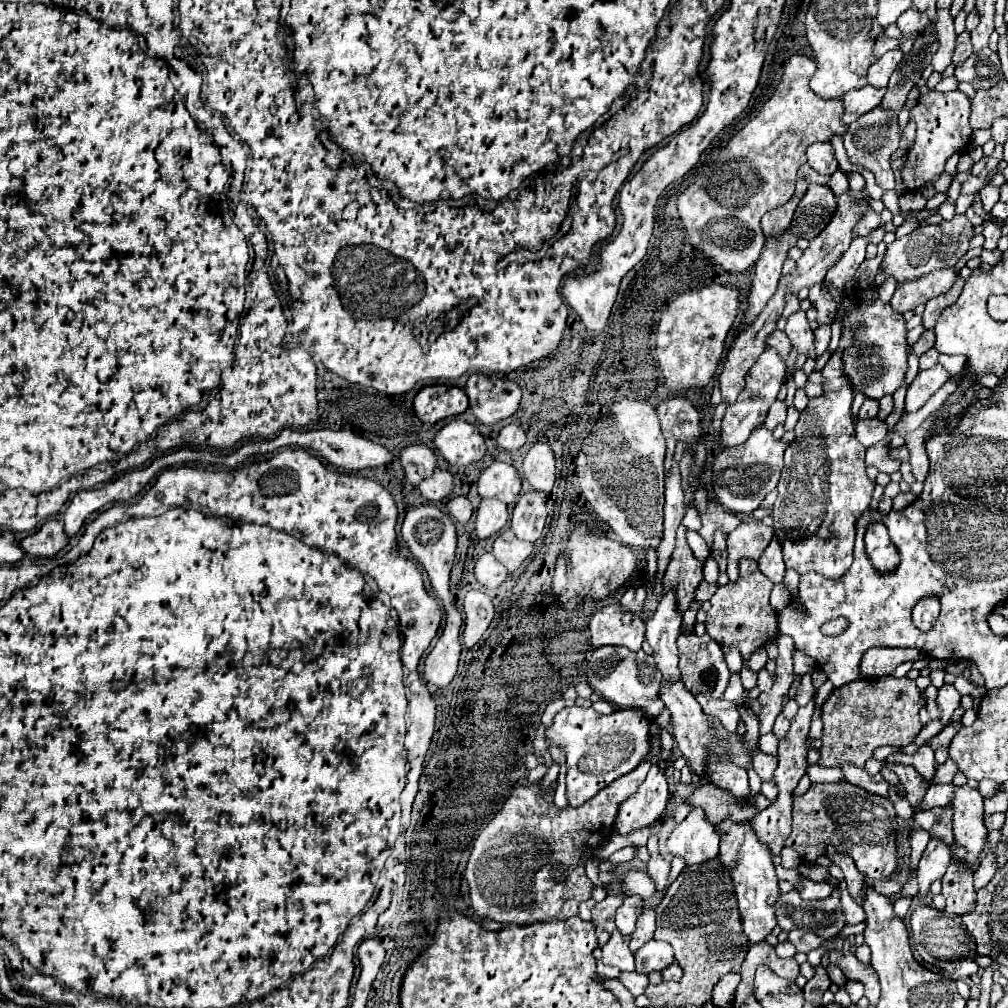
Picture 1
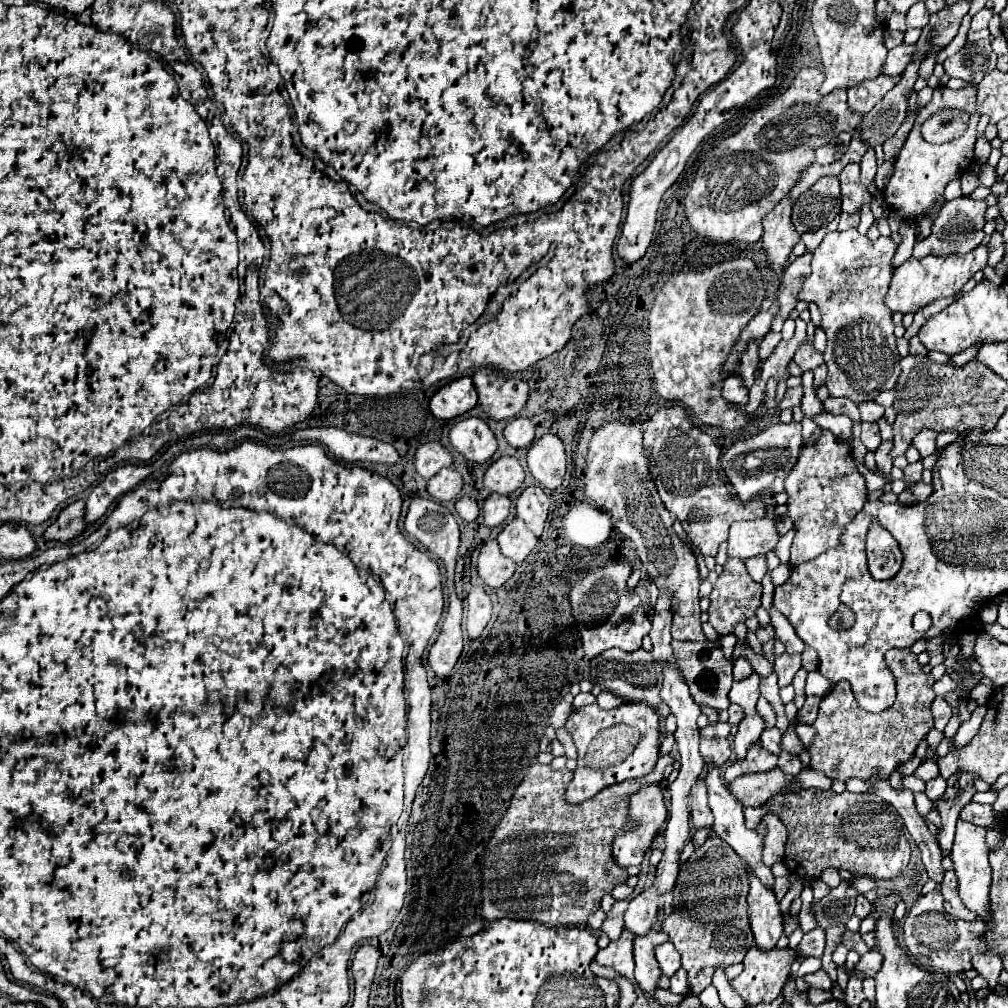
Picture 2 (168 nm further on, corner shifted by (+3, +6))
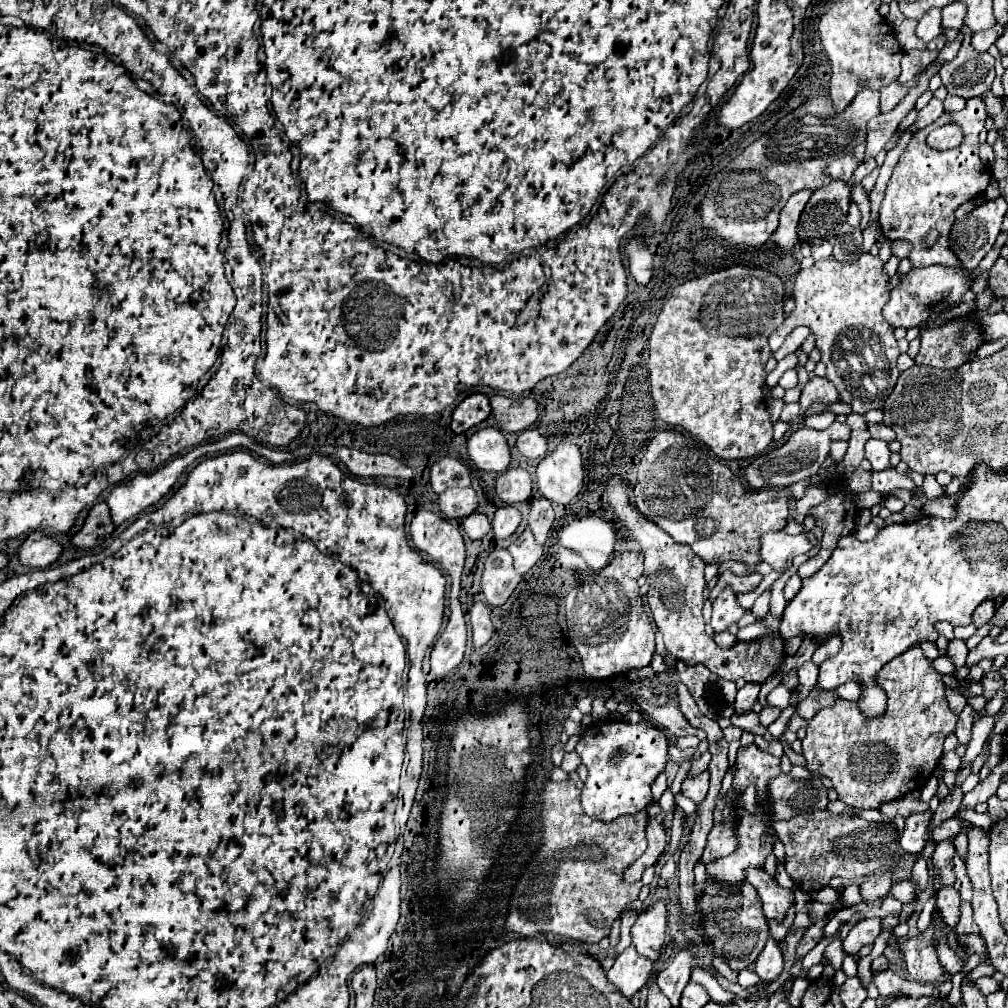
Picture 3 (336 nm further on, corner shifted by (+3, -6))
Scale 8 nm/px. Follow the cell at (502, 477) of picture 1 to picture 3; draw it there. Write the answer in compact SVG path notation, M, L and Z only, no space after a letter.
M510 468L498 478L496 494L506 504L526 502L532 496L532 476L522 468Z

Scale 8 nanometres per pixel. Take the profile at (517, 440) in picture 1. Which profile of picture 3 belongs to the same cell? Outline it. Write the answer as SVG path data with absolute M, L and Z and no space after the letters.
M524 430L518 436L516 448L526 456L526 458L544 458L548 452L548 444L546 438L540 436L540 432L536 430Z

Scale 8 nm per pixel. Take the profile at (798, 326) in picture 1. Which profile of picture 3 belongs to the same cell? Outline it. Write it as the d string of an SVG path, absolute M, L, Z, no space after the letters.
M816 376L804 386L800 402L798 402L800 404L798 418L804 418L804 414L808 412L808 408L814 402L820 402L820 404L836 404L838 402L838 392L836 392L834 384L830 384L830 380Z

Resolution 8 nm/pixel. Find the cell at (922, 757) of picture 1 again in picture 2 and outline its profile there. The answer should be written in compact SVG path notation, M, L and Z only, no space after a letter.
M936 776L926 782L926 796L934 802L938 796L942 796L946 790L946 780L942 776Z

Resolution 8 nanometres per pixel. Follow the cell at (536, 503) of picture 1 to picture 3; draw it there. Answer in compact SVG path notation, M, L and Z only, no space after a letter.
M534 498L530 518L528 518L528 526L534 532L534 538L538 544L546 542L546 536L552 528L552 522L554 522L552 504L546 498Z

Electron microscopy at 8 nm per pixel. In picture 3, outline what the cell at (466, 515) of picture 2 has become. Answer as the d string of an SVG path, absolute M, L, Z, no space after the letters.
M474 512L466 520L462 520L462 528L472 540L482 540L492 530L492 524L482 512Z

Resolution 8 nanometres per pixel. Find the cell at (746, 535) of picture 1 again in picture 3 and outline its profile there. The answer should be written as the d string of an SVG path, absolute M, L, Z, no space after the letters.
M768 532L760 538L760 544L762 560L768 562L774 570L782 570L788 558L796 554L808 554L814 548L808 534L790 536L786 532Z

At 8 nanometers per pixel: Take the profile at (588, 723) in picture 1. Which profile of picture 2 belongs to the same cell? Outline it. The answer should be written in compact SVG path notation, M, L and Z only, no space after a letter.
M626 702L614 710L602 710L598 704L574 708L566 720L566 726L578 748L578 766L566 788L574 792L564 794L568 804L582 804L584 800L596 796L602 788L610 784L646 776L658 760L660 754L658 714L654 712L654 708L646 704Z

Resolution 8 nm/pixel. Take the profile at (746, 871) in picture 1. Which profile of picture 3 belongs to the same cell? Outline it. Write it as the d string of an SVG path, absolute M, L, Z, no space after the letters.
M768 938L762 954L756 960L756 974L764 980L764 982L772 982L776 980L784 970L784 960L782 960L782 952L778 948L778 944Z

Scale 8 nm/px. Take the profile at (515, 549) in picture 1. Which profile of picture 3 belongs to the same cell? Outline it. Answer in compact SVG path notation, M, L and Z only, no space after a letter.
M526 528L518 540L514 540L510 546L508 546L508 552L512 554L514 558L514 568L520 572L520 574L526 574L536 562L538 558L542 556L542 546L534 540L530 528Z

